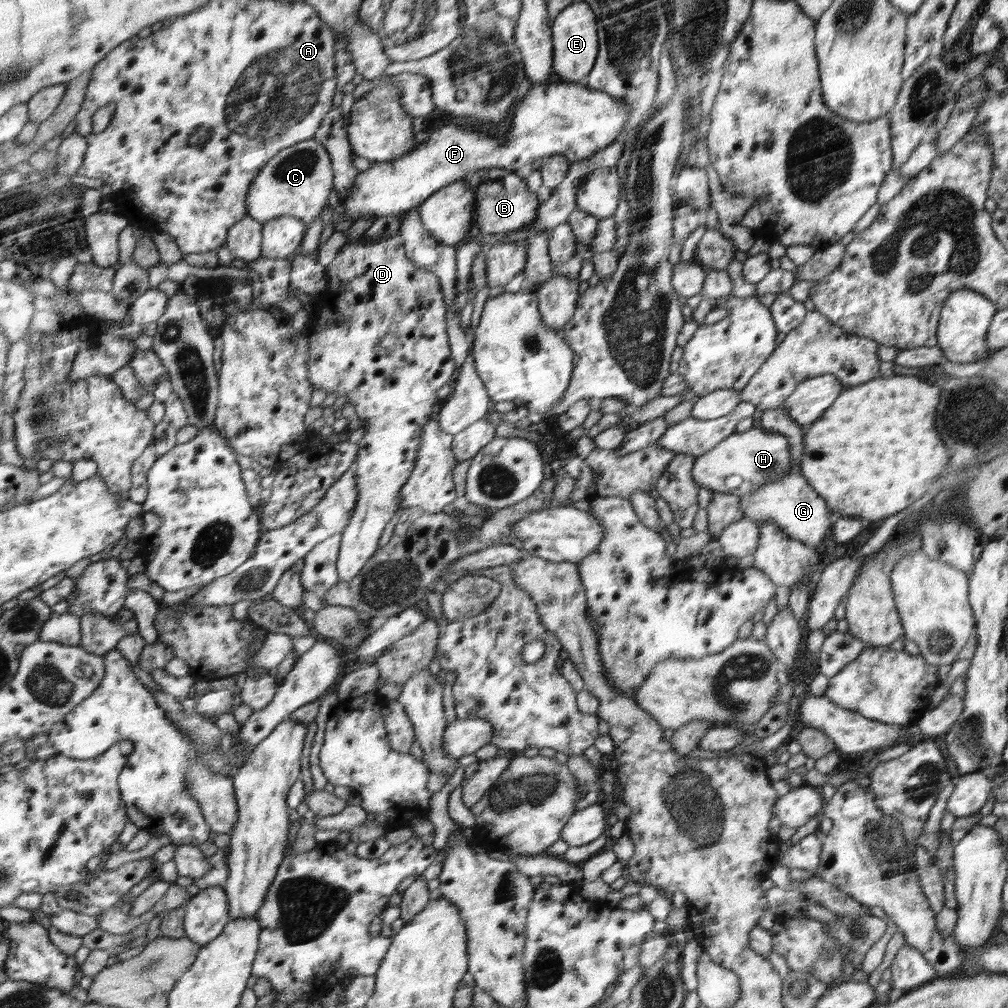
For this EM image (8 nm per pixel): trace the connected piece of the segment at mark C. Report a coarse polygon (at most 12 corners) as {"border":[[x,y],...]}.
{"border":[[316,140],[274,155],[248,187],[247,216],[310,224],[332,190]]}

